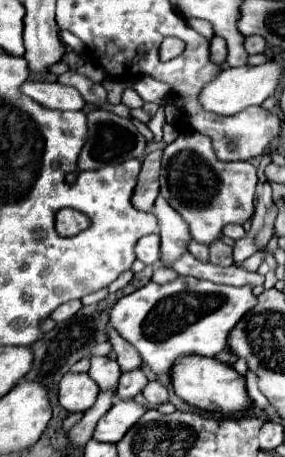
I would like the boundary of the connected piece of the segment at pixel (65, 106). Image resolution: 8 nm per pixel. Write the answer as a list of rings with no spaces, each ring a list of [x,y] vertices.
[[[25,81],[21,85],[21,93],[31,97],[33,101],[61,111],[77,111],[83,109],[85,101],[73,87],[65,87],[59,83],[43,83],[43,81]]]

